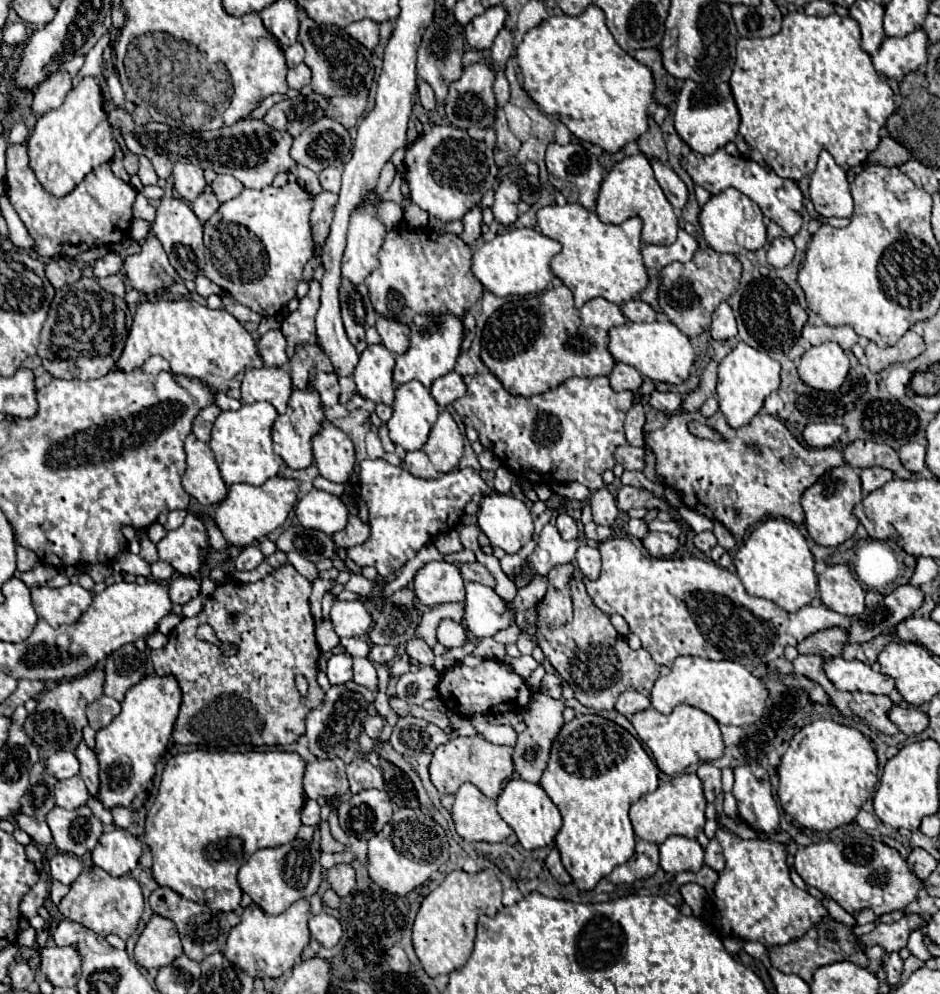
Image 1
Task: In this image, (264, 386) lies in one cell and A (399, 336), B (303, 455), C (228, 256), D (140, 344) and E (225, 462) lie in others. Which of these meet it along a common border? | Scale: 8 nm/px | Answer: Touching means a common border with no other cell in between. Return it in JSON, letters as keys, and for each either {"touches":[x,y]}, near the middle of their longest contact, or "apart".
{"A":"apart","B":{"touches":[287,403]},"C":"apart","D":{"touches":[246,372]},"E":{"touches":[263,401]}}

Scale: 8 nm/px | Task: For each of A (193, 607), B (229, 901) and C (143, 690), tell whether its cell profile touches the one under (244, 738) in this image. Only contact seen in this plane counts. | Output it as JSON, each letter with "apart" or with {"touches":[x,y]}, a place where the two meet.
{"A":{"touches":[199,611]},"B":{"touches":[210,750]},"C":{"touches":[180,702]}}

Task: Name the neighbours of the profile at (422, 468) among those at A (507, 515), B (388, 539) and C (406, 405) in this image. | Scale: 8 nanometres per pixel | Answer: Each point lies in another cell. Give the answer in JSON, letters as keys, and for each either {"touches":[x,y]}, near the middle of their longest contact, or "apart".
{"A":"apart","B":{"touches":[418,476]},"C":{"touches":[414,450]}}

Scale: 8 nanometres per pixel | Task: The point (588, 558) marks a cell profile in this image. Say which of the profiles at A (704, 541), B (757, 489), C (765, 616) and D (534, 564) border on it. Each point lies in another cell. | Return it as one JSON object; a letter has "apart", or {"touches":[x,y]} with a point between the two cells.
{"A":"apart","B":"apart","C":{"touches":[600,567]},"D":{"touches":[576,552]}}

